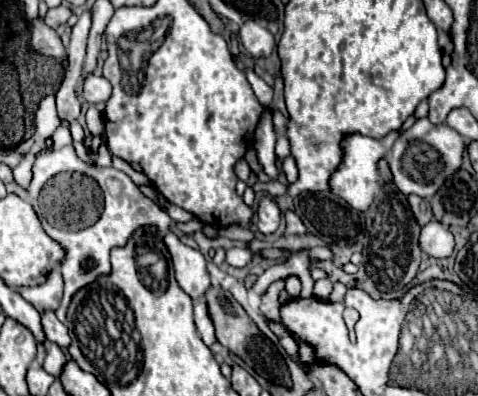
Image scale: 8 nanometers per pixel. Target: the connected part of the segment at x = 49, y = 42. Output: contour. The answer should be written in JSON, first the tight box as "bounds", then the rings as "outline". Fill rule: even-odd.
{"bounds":[30,18,68,62],"outline":[[[38,18],[38,20],[30,22],[30,34],[32,34],[32,50],[34,52],[58,58],[60,62],[64,62],[68,58],[66,46],[62,44],[60,36],[56,34],[54,28],[46,26],[44,20]]]}

